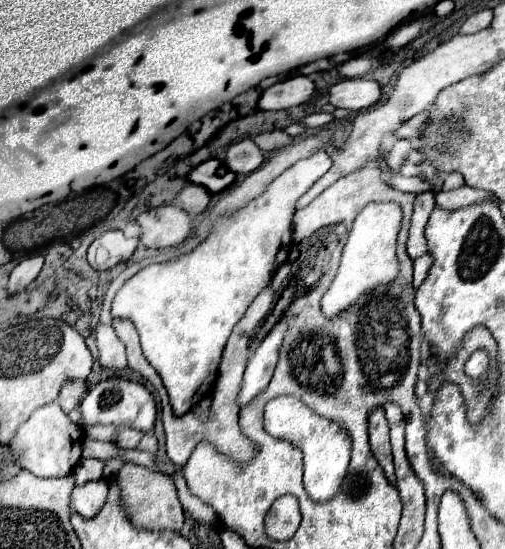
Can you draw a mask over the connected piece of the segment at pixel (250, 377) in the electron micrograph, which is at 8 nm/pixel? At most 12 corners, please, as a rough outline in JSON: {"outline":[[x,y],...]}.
{"outline":[[289,318],[273,326],[249,358],[241,406],[269,384]]}

